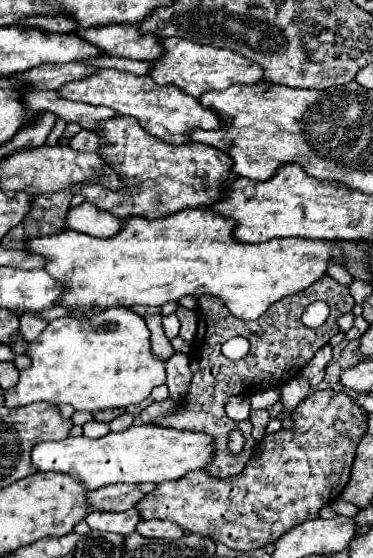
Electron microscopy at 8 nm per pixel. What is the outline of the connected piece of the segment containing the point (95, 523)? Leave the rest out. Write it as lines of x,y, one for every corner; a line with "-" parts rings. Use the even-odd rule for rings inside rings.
131,508
127,512
93,512
85,518
91,530
109,530
119,534
135,532
135,526
141,518
137,518
137,510

